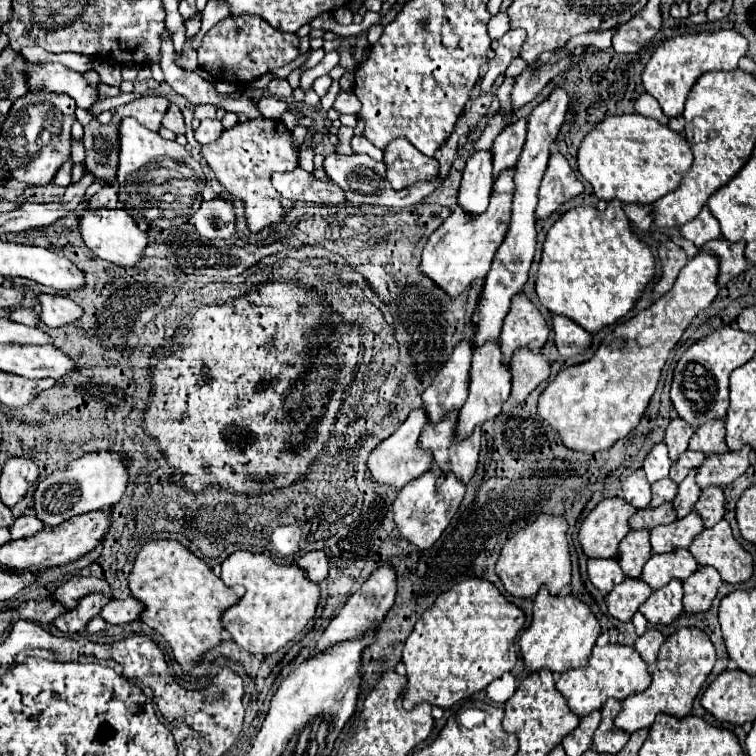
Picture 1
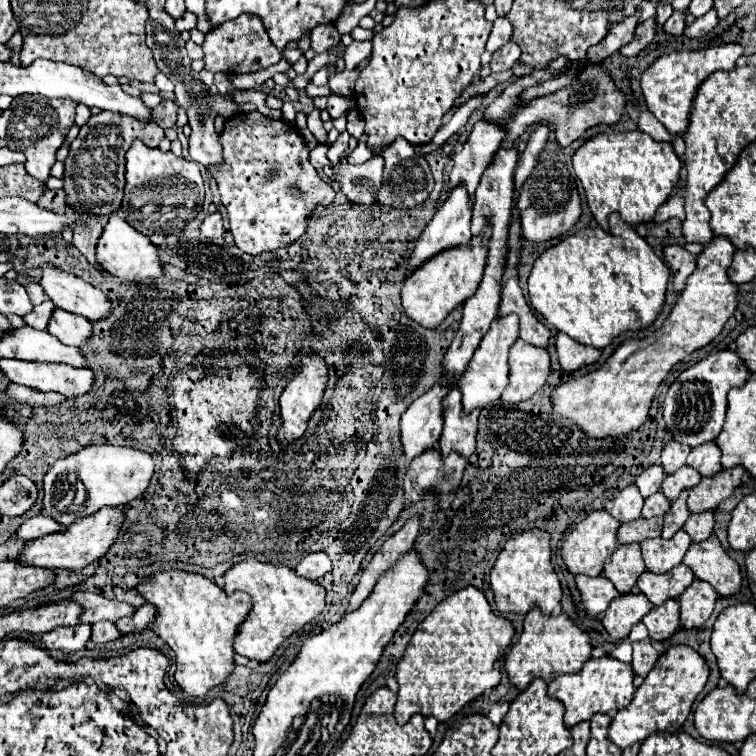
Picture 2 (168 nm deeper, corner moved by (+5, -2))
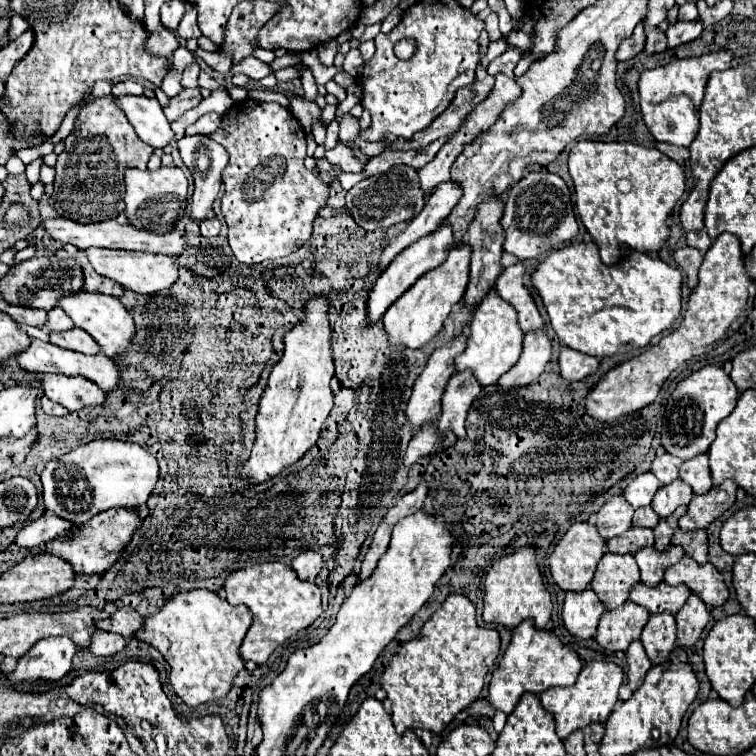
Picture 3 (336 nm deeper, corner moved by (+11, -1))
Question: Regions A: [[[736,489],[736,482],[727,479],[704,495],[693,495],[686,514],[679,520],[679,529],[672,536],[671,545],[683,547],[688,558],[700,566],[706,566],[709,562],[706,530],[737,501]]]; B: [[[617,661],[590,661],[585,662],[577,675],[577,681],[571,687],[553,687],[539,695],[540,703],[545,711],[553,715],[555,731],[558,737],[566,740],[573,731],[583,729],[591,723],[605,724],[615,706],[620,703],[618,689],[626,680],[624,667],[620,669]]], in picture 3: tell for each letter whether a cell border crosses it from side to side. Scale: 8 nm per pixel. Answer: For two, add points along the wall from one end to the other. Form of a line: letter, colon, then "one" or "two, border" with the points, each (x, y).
A: two, border (679, 529), (686, 533), (697, 529), (705, 530)
B: one

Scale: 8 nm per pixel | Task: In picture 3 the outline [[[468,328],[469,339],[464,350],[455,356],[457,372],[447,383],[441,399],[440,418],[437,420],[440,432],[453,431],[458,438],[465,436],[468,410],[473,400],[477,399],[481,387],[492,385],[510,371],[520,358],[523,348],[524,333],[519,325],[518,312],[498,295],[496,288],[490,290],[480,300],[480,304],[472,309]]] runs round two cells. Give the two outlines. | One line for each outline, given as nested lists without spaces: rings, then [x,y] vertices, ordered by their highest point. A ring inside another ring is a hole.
[[[493,288],[480,300],[480,304],[472,309],[468,328],[470,330],[469,339],[464,350],[455,356],[455,368],[457,371],[471,370],[480,386],[487,387],[500,380],[504,373],[510,371],[522,354],[524,333],[519,325],[518,312],[498,295],[496,288]]]
[[[471,370],[454,372],[441,399],[439,431],[453,431],[456,437],[464,438],[468,410],[480,391],[480,383]]]

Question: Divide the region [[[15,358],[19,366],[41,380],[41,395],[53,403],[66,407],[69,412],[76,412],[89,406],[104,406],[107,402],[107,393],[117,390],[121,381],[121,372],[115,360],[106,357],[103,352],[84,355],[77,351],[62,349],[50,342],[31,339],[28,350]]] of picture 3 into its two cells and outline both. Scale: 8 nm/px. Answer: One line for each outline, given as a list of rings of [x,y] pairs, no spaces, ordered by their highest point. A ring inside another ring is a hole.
[[[31,339],[28,350],[23,351],[23,354],[15,358],[19,366],[23,367],[26,371],[32,372],[34,375],[42,373],[64,375],[68,378],[84,377],[94,382],[106,394],[117,390],[121,381],[121,372],[115,360],[106,357],[103,352],[96,355],[84,355],[77,353],[77,351],[62,349],[62,347],[52,345],[50,342],[44,343],[44,341],[39,339]]]
[[[42,373],[36,376],[41,380],[41,395],[53,403],[66,407],[69,412],[76,412],[89,406],[104,406],[107,402],[107,394],[84,377],[68,378],[64,375]]]

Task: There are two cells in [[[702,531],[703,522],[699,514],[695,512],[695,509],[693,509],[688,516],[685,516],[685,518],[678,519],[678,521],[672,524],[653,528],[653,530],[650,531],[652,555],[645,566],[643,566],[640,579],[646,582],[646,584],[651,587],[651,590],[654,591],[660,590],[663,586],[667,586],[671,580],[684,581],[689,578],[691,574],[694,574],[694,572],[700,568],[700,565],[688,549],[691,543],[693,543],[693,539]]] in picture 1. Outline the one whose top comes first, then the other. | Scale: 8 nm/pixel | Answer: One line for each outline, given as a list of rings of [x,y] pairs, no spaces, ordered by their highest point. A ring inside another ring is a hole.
[[[695,509],[685,518],[672,524],[656,526],[650,531],[652,553],[665,554],[679,549],[689,549],[693,539],[703,531],[703,522]]]
[[[688,549],[665,554],[652,553],[649,561],[643,566],[640,579],[646,582],[651,590],[660,590],[671,580],[686,580],[699,568],[700,565]]]

